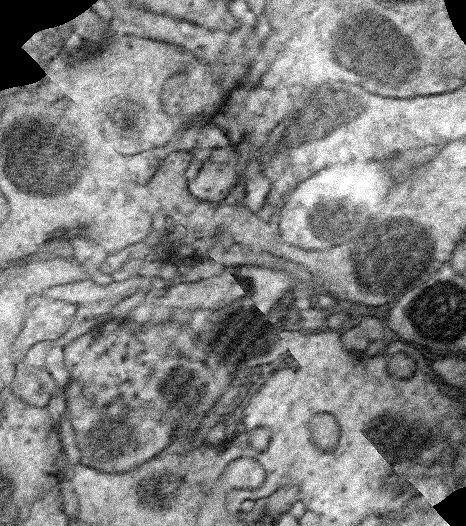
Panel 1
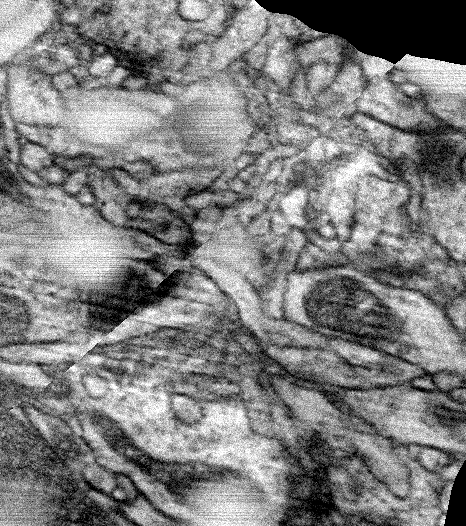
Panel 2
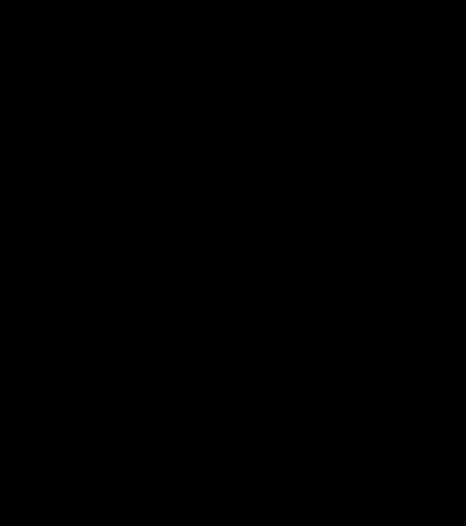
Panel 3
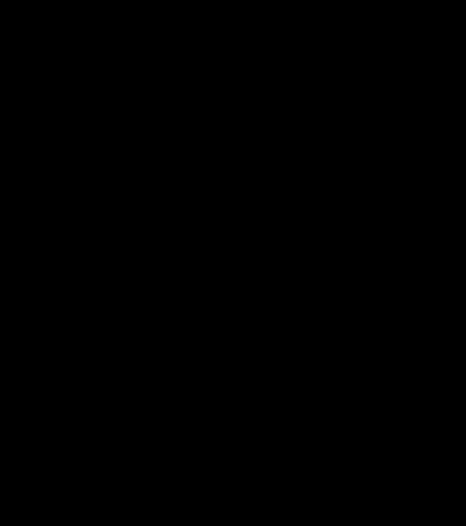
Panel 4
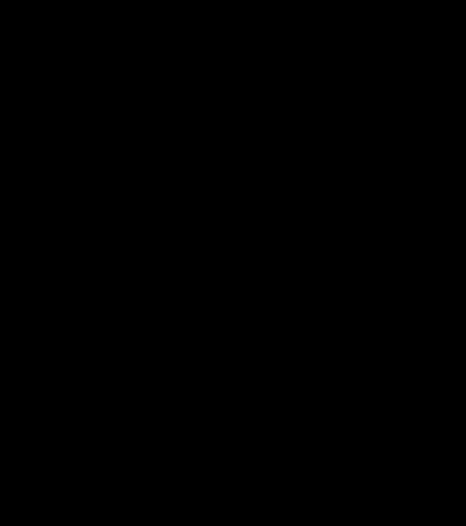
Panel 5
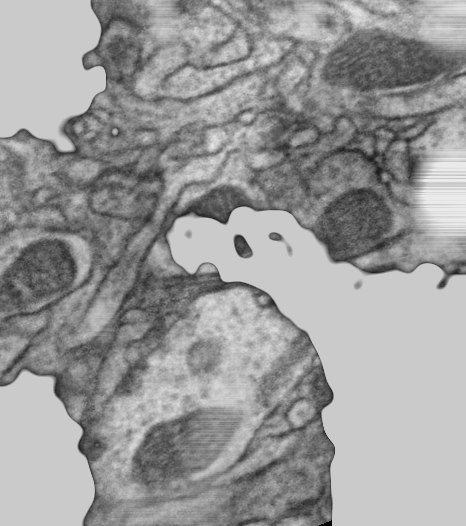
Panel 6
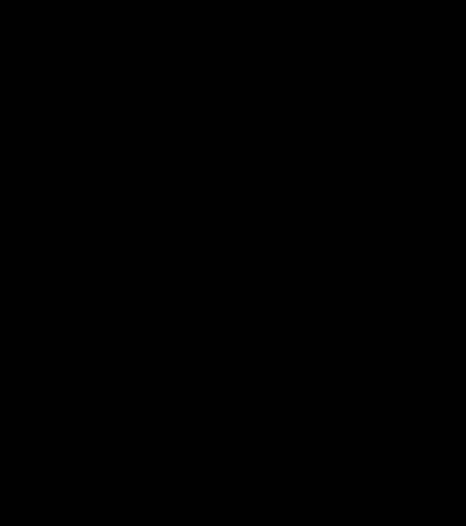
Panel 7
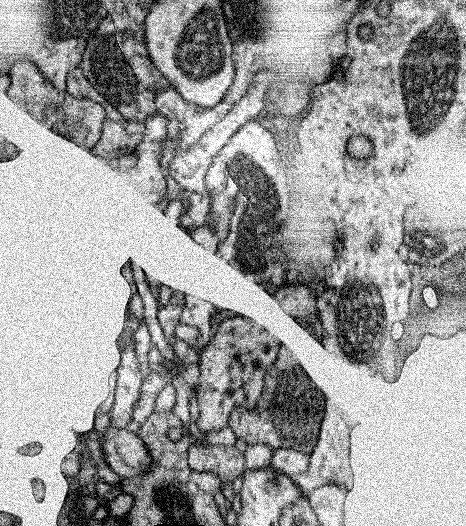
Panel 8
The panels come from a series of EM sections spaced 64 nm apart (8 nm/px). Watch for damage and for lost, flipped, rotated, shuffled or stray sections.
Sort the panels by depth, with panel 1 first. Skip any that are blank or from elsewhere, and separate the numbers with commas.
1, 8, 6, 2

